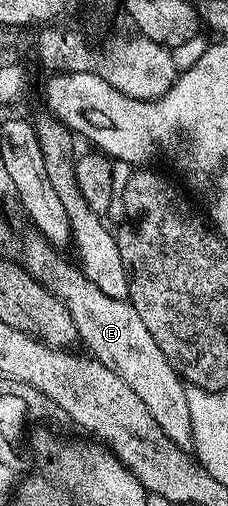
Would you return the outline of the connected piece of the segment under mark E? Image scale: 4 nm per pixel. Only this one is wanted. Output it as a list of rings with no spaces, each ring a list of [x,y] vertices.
[[[34,236],[23,242],[23,258],[21,265],[28,270],[38,282],[43,283],[69,308],[69,316],[73,316],[73,324],[79,333],[79,342],[87,345],[86,353],[95,358],[105,368],[117,372],[137,396],[141,396],[145,408],[153,415],[153,420],[161,424],[165,436],[173,440],[182,450],[190,451],[193,446],[191,421],[189,420],[189,400],[187,386],[179,373],[169,364],[165,352],[153,340],[149,328],[145,328],[145,320],[133,308],[127,298],[105,296],[97,284],[93,284],[83,275],[78,265],[66,262],[60,251],[52,246],[46,238]]]

